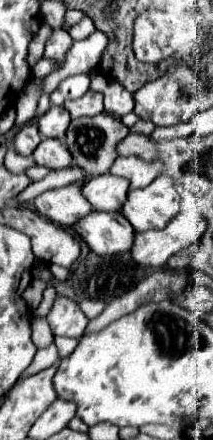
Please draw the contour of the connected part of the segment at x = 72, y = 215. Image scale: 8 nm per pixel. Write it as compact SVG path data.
M81 183L49 189L35 197L33 207L39 215L47 217L49 221L61 227L71 227L77 219L91 213L91 205L81 195Z

